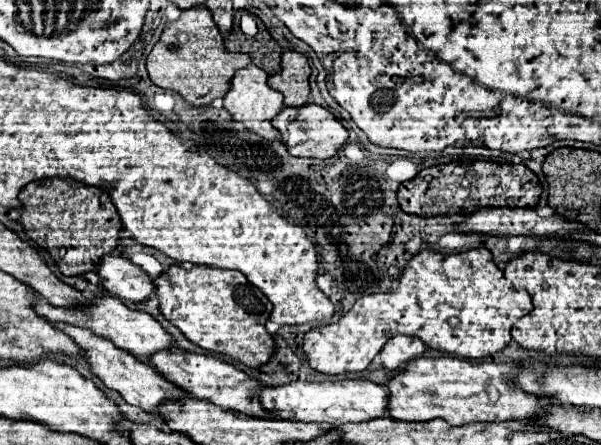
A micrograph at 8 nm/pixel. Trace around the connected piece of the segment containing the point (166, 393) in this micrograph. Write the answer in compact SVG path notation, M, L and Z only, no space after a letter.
M55 323L53 327L63 331L65 335L69 335L83 349L83 357L89 363L89 371L95 377L99 377L109 389L117 391L129 405L137 405L145 411L153 411L165 397L185 397L185 391L181 391L179 387L169 383L149 363L143 363L143 361L135 359L131 353L115 347L111 341L107 341L103 337L97 337L93 331L87 331L87 329L75 327L75 325L67 325L67 323Z

